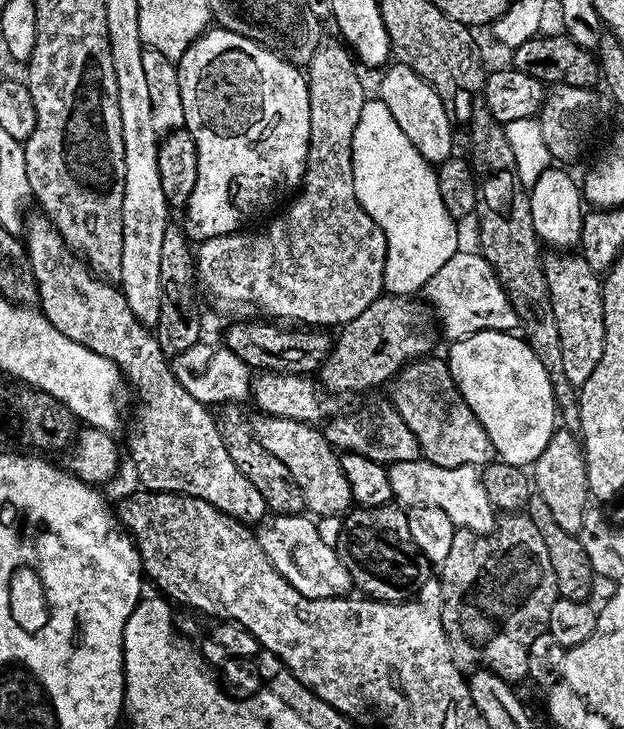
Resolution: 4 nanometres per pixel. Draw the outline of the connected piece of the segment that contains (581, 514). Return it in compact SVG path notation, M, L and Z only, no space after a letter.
M560 426L550 438L550 442L546 442L546 450L538 454L536 463L530 468L530 479L534 485L535 495L540 496L542 502L546 502L554 522L558 522L562 530L573 534L578 534L582 530L582 518L586 518L586 510L590 507L587 465L584 461L584 445L581 437Z

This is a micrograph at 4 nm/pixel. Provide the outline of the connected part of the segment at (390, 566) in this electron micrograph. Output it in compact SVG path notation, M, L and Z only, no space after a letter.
M389 502L377 508L356 506L343 517L344 537L339 547L342 556L347 561L348 573L352 576L352 583L357 589L361 588L365 597L385 602L403 602L413 599L422 586L430 579L430 565L428 559L418 550L414 538L410 538L410 522L408 513L399 503Z

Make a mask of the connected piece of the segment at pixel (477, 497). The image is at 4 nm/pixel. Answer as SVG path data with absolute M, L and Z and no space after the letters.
M419 458L414 461L398 461L395 464L389 464L387 469L390 490L401 505L438 506L438 510L446 510L446 518L450 518L450 522L456 525L457 529L465 528L471 532L488 534L496 527L498 512L487 497L479 467L462 465L447 468Z

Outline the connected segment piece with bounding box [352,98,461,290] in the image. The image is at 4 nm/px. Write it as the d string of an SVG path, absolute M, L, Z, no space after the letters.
M372 98L365 99L362 106L362 114L358 118L357 125L354 126L354 138L352 139L352 169L354 170L354 190L358 202L366 210L366 214L370 214L370 218L374 218L374 222L382 231L388 243L388 257L386 258L386 266L384 267L384 287L388 290L408 290L404 288L416 288L416 290L423 289L424 282L428 280L439 268L444 265L450 257L456 253L461 247L460 240L456 237L457 221L450 213L448 213L448 206L444 202L444 195L440 189L440 178L437 169L429 164L426 158L422 158L422 154L418 152L414 146L414 142L410 142L410 138L406 136L402 130L402 126L394 120L394 114L390 114L390 110L384 105L383 99Z

